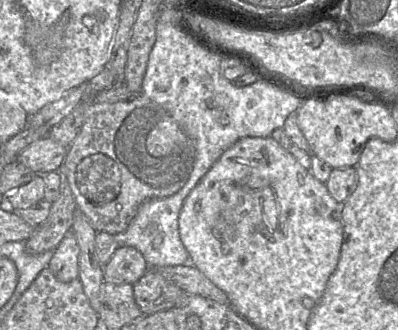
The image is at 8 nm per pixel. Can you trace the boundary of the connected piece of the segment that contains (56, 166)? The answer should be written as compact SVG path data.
M48 135L33 142L17 157L17 161L33 170L36 174L45 175L58 171L63 164L68 146L64 146Z

